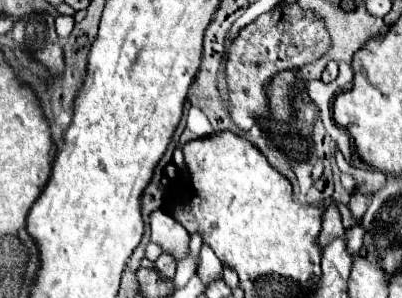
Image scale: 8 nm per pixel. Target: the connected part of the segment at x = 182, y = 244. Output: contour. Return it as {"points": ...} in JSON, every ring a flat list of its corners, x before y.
{"points":[[155,209,149,215,151,225,151,243,157,243,165,253,173,255,177,261,189,253,189,235,187,231,163,209]]}

